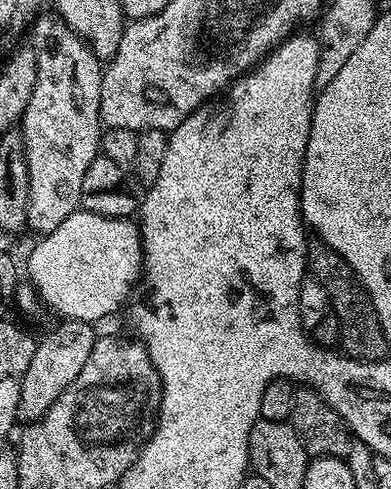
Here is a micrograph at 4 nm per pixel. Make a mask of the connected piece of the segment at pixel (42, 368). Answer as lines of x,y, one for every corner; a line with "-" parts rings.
63,319
48,333
44,339
40,338
35,345
33,361
29,361
29,369
19,379
19,419
23,421
34,421
40,419
77,381
81,369
85,369
85,361
89,361
89,353
93,353
93,345
97,338
96,328
92,324
80,319

